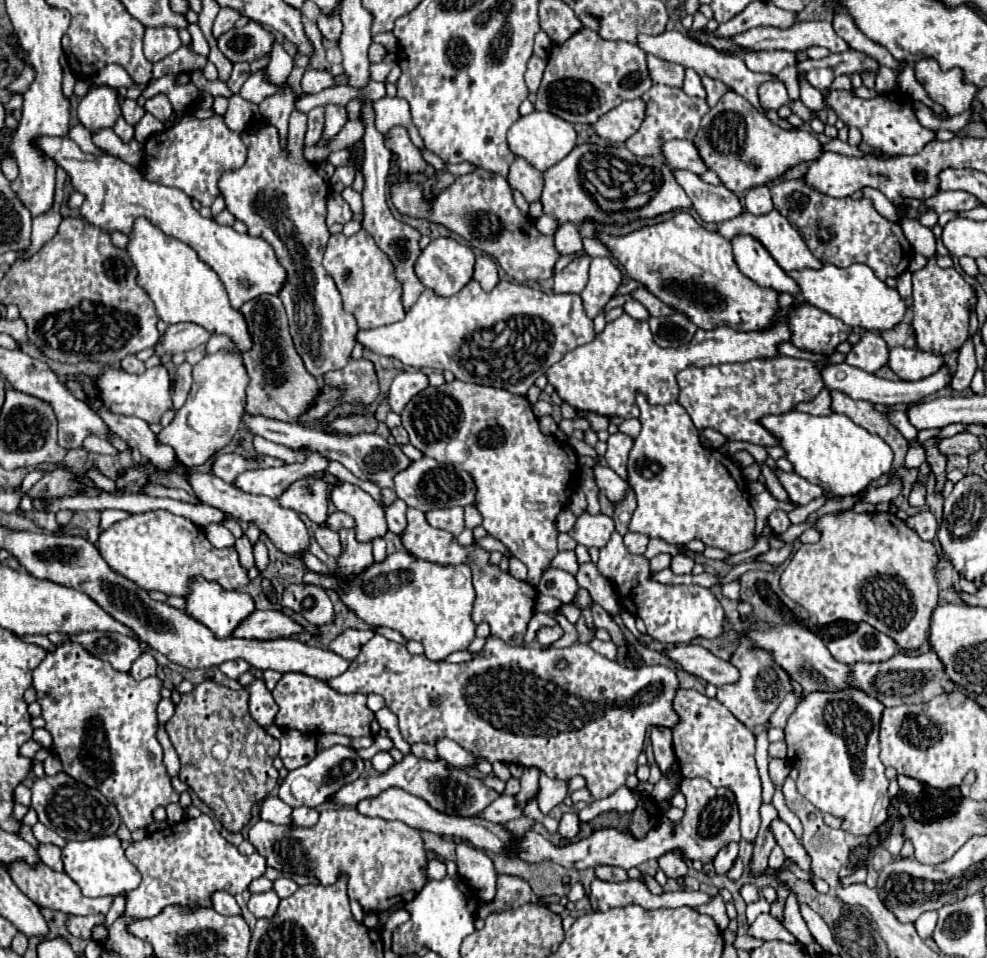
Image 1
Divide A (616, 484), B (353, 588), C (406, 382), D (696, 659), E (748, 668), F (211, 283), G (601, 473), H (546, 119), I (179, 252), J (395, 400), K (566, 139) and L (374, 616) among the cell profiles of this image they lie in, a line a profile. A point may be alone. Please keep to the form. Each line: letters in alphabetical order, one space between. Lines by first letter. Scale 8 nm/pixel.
A G
B L
C J
D
E
F I
H K

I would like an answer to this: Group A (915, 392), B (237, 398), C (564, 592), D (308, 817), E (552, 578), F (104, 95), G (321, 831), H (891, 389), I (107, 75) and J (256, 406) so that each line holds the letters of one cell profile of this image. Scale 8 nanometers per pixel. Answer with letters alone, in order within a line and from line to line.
A H
B
C E
D
F
G
I
J

